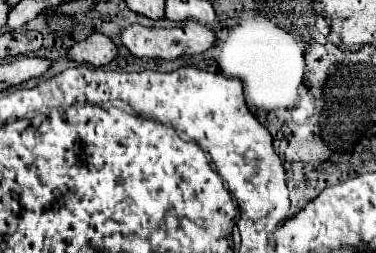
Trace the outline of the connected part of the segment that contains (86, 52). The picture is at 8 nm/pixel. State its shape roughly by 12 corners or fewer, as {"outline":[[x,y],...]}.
{"outline":[[94,33],[70,57],[100,67],[116,57],[116,45]]}

